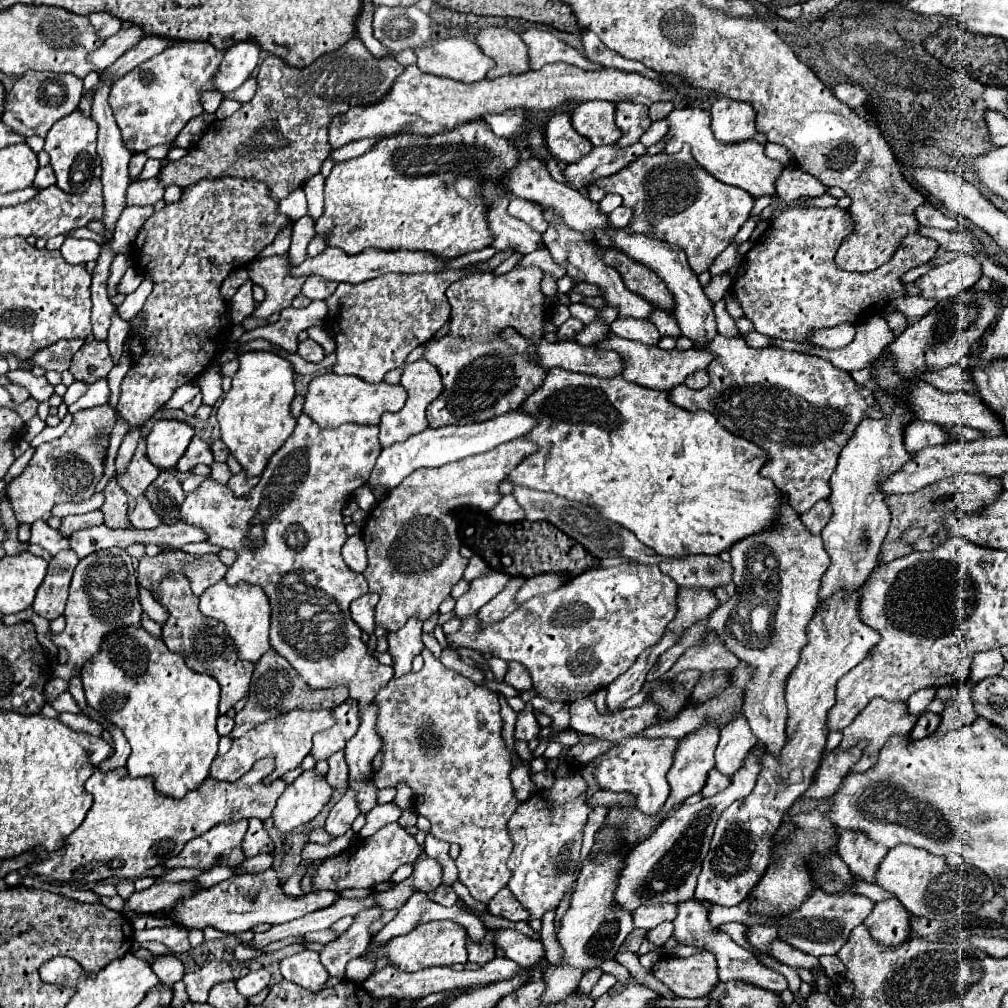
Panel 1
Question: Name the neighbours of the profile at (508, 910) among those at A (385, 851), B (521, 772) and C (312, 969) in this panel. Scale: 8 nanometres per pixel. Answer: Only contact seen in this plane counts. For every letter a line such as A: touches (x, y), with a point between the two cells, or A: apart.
A: apart
B: apart
C: apart

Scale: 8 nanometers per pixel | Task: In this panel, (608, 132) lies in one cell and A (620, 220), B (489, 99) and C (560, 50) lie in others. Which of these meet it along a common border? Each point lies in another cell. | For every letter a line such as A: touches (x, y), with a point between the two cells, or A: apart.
A: apart
B: touches (597, 99)
C: apart

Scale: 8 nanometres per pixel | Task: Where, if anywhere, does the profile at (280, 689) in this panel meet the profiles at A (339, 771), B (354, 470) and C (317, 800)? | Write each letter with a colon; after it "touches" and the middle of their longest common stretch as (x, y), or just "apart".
A: apart
B: touches (296, 670)
C: apart

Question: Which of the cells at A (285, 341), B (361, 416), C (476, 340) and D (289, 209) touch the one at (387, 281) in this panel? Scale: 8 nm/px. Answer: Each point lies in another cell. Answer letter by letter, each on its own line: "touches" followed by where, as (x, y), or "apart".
A: touches (326, 311)
B: touches (357, 377)
C: touches (454, 282)
D: apart

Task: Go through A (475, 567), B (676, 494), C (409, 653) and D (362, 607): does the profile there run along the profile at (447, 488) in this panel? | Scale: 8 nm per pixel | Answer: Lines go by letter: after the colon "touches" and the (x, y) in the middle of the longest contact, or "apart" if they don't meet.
A: touches (465, 568)
B: touches (528, 456)
C: touches (406, 622)
D: touches (376, 605)

